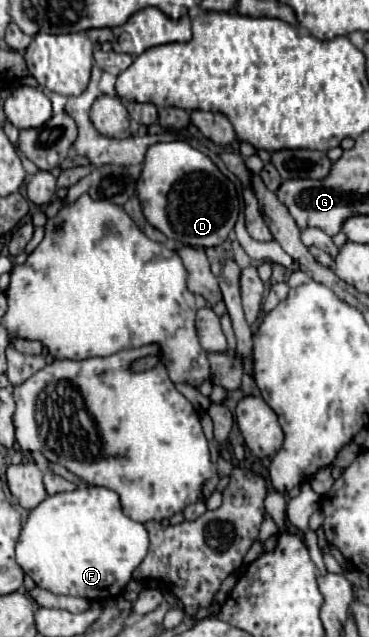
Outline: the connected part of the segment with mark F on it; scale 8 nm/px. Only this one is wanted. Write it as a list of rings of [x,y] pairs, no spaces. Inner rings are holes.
[[[80,485],[74,491],[48,495],[40,505],[30,509],[16,543],[16,561],[32,581],[58,595],[84,597],[88,601],[106,601],[118,597],[132,577],[132,571],[148,553],[148,533],[142,523],[126,517],[120,509],[118,495],[106,487]]]

